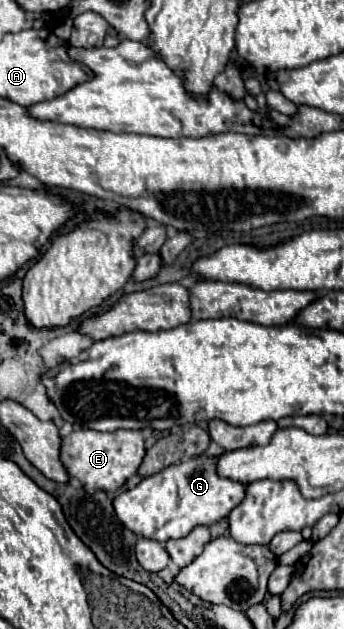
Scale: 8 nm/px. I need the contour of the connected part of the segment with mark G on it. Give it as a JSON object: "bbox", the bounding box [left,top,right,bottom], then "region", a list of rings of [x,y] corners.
{"bbox":[113,456,247,542],"region":[[[195,456],[187,462],[173,464],[159,474],[143,478],[135,488],[119,494],[113,500],[117,518],[135,534],[143,538],[167,542],[171,538],[185,538],[197,526],[211,526],[227,518],[229,512],[243,502],[247,484],[223,478],[217,474],[219,456]]]}

